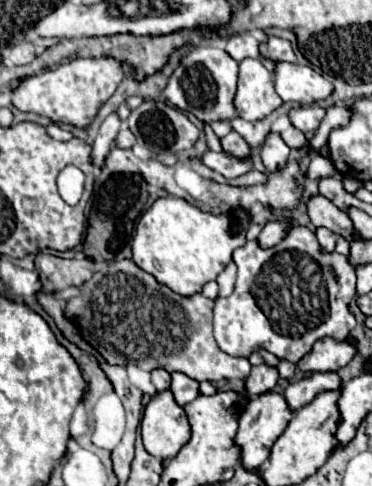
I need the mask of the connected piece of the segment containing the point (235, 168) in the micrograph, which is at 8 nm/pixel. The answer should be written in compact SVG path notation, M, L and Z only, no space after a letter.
M207 151L203 155L203 163L211 169L215 169L217 173L221 173L223 177L239 177L245 175L247 171L253 169L253 161L251 157L233 157L231 153L217 153L217 151Z

